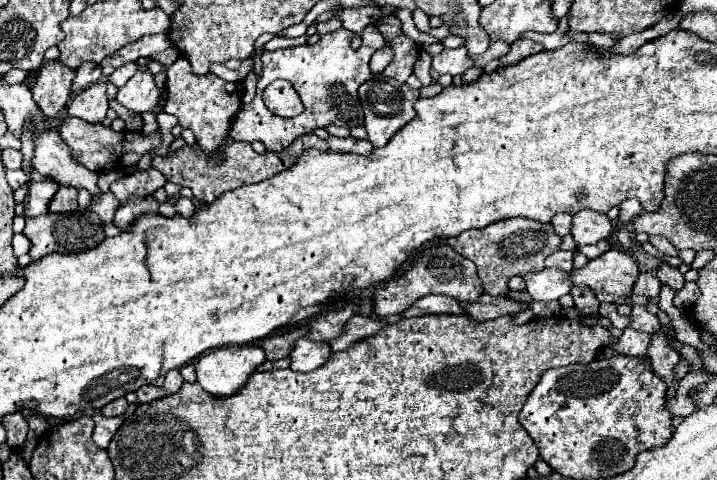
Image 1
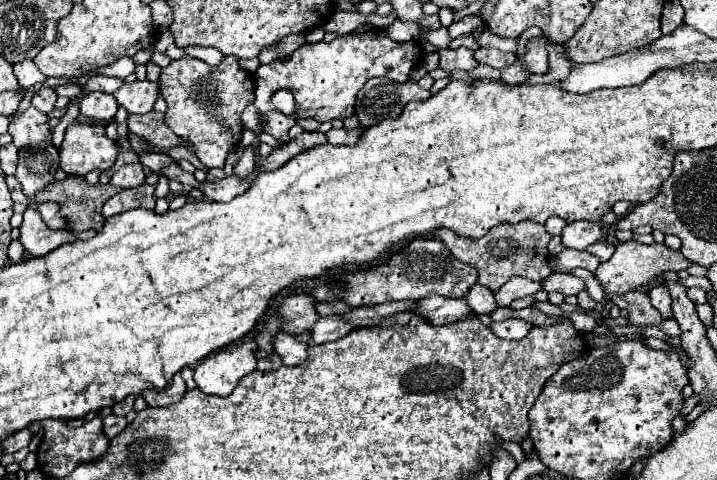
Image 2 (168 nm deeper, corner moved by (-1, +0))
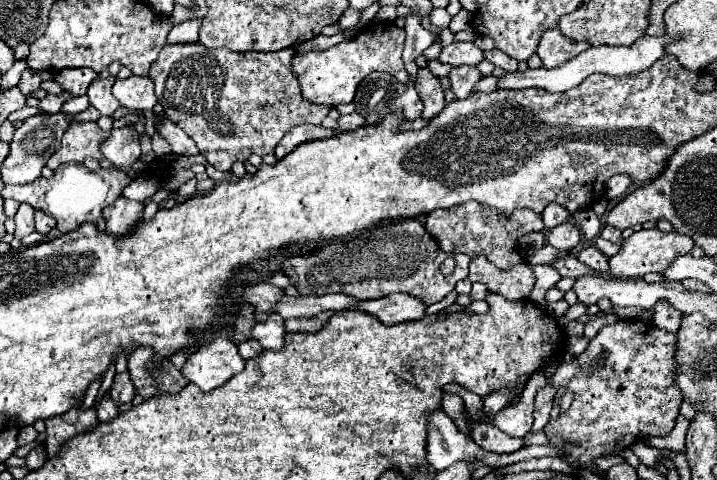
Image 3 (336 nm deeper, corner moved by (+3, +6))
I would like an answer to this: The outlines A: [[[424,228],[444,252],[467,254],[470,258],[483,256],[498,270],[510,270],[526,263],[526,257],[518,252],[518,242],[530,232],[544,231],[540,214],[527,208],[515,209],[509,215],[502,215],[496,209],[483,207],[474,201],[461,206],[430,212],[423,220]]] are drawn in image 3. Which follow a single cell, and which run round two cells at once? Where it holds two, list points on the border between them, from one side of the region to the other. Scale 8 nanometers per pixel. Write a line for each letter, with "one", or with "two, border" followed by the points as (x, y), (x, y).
A: one

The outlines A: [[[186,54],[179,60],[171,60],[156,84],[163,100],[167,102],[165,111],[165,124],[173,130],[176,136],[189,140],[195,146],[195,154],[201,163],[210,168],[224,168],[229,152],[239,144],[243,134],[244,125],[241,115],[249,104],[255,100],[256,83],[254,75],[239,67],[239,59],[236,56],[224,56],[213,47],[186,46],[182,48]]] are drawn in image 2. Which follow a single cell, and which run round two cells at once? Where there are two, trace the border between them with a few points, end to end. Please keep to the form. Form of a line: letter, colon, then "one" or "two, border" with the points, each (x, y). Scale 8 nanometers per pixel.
A: two, border (186, 55), (196, 57), (211, 65), (216, 65), (224, 56)

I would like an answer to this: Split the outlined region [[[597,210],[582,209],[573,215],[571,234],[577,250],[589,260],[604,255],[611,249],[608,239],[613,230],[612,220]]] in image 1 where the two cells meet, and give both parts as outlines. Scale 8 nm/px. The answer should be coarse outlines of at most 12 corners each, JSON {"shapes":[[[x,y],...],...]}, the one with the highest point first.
{"shapes":[[[591,209],[573,215],[577,246],[611,237],[612,220]],[[608,240],[577,247],[589,260],[611,249]]]}

